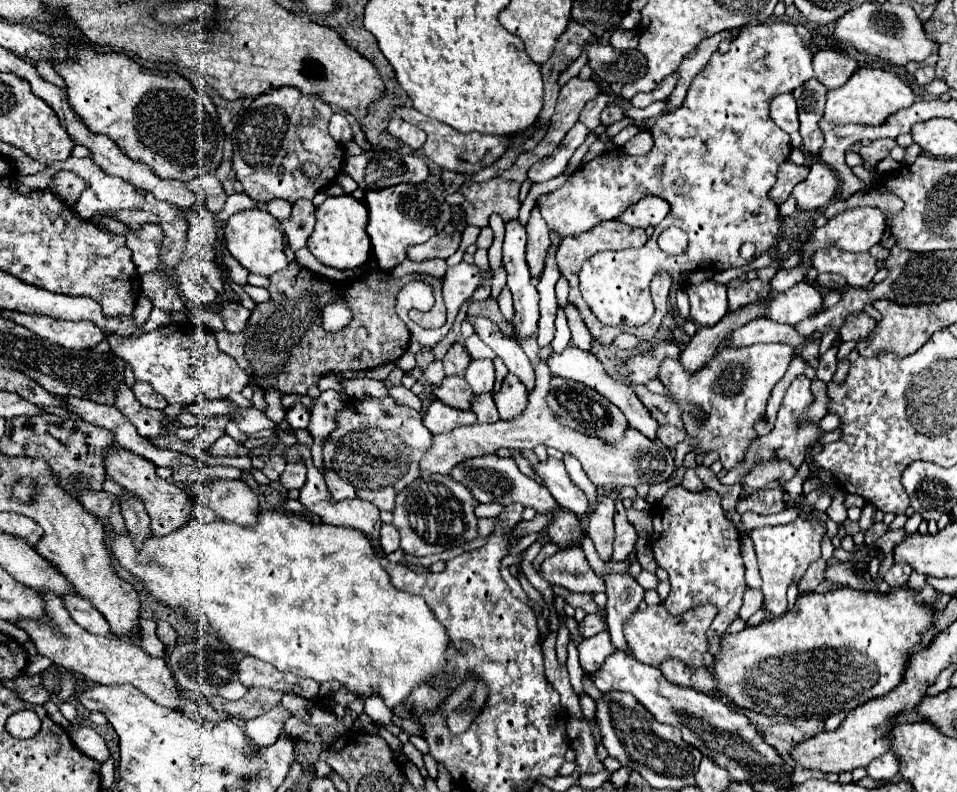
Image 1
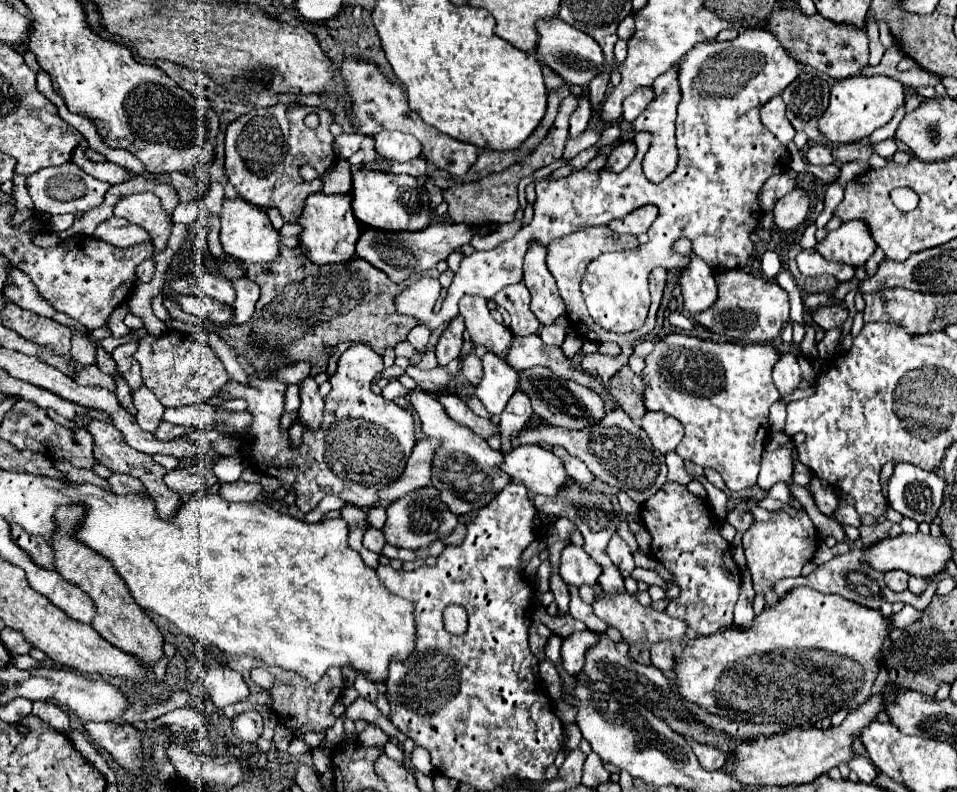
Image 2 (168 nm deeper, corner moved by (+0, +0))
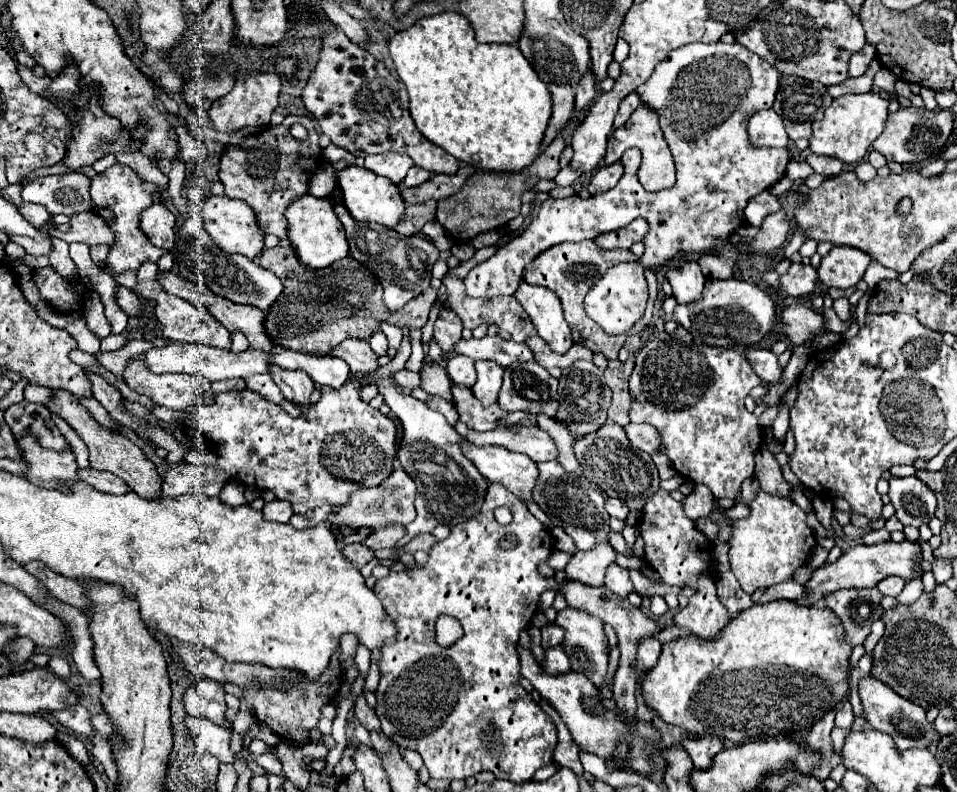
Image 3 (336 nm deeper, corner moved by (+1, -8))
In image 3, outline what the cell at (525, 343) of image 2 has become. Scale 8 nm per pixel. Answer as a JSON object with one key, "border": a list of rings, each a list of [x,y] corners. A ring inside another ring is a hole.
{"border":[[[484,336],[480,340],[462,338],[458,344],[454,344],[452,352],[468,356],[472,360],[494,360],[502,368],[510,366],[512,362],[534,360],[534,354],[526,344],[518,344],[514,340],[504,340],[500,336]]]}

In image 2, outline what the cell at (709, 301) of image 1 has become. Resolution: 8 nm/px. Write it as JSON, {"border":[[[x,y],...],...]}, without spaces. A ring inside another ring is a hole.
{"border":[[[691,256],[689,266],[681,272],[681,288],[685,298],[685,310],[691,316],[705,312],[717,300],[715,274],[699,256]]]}

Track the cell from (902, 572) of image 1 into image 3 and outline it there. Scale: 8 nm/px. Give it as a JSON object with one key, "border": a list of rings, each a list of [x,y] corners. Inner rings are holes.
{"border":[[[890,576],[890,578],[884,578],[880,584],[878,584],[878,590],[884,594],[884,596],[898,596],[904,588],[904,580],[902,578],[896,578],[896,576]]]}

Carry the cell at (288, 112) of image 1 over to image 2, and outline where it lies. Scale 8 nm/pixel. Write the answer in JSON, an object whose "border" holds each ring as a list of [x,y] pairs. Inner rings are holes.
{"border":[[[287,102],[287,104],[275,104],[265,110],[261,110],[263,116],[255,116],[251,120],[235,120],[227,126],[227,136],[225,136],[225,170],[229,176],[229,182],[235,186],[235,190],[251,204],[257,204],[259,208],[269,208],[275,206],[281,210],[285,222],[297,222],[297,218],[303,212],[305,198],[321,192],[323,188],[323,174],[329,170],[329,166],[335,162],[335,152],[333,152],[333,134],[329,132],[329,124],[333,122],[333,114],[323,108],[315,106],[305,106],[297,102]],[[309,112],[317,112],[321,118],[319,128],[307,128],[303,118]],[[301,164],[311,164],[317,172],[319,178],[313,182],[303,182],[299,178],[299,166]]]}

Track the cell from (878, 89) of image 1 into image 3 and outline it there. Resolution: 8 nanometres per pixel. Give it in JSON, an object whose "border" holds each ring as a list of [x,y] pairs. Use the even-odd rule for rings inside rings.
{"border":[[[844,94],[834,98],[830,108],[826,108],[824,118],[812,124],[810,150],[814,154],[840,158],[846,164],[858,164],[870,152],[870,144],[882,134],[888,116],[888,102],[878,94]]]}

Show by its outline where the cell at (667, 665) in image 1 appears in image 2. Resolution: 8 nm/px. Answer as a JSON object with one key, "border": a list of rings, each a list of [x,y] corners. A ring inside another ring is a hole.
{"border":[[[659,642],[651,646],[651,664],[663,672],[673,672],[675,652],[669,642]]]}

